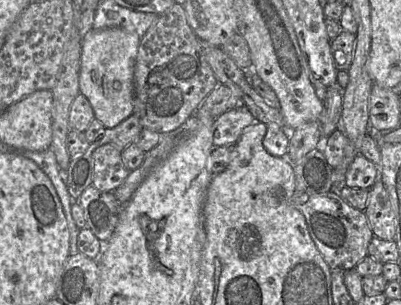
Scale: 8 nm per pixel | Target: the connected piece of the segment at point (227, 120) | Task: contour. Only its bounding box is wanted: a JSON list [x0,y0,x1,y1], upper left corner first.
[213,106,256,147]

